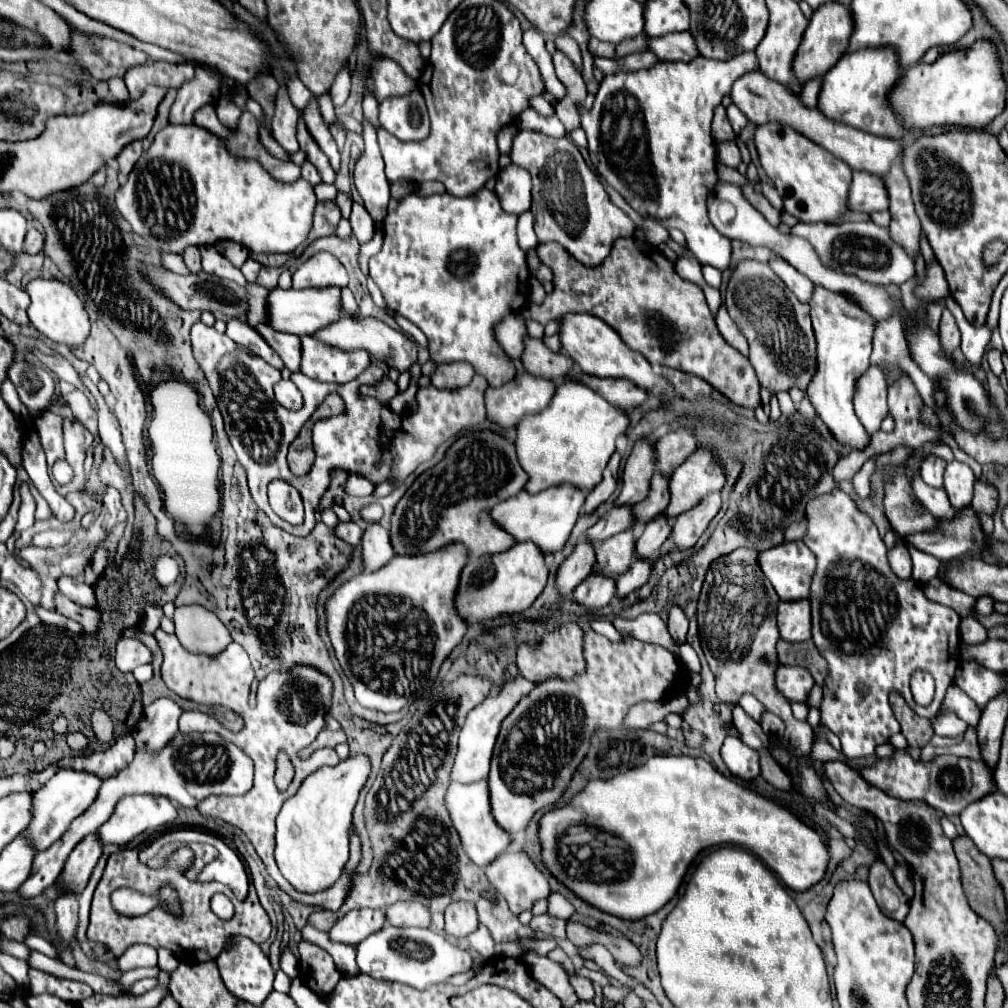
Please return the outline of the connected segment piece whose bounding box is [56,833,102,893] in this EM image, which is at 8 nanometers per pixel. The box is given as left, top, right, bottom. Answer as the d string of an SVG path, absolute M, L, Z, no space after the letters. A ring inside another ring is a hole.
M94 833L84 837L72 849L62 873L56 879L56 887L60 889L60 893L70 893L70 889L74 889L74 893L82 893L100 855L102 855L100 839Z

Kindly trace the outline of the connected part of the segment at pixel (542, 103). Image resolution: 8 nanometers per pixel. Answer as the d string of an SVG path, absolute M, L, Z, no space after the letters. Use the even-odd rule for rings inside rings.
M532 97L530 107L536 109L540 115L552 115L554 113L554 105L548 103L544 97Z

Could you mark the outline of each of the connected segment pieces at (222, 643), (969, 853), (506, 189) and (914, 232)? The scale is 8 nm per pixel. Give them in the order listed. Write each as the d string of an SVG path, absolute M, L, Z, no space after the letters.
M184 605L174 611L176 637L190 653L202 653L214 657L222 653L230 643L230 631L218 619L216 613L202 605Z
M958 835L954 839L954 847L960 861L962 885L968 895L970 907L978 915L992 921L998 931L1002 931L1006 925L1006 907L1002 889L994 879L990 859L986 855L980 855L980 851L966 835Z
M508 165L500 169L496 177L496 195L500 197L502 209L506 213L520 215L530 209L532 199L532 183L530 173L518 165Z
M894 165L890 169L890 173L886 177L882 177L886 187L888 187L888 195L890 195L890 215L892 215L892 223L890 223L890 237L894 237L894 241L898 241L898 245L902 245L906 249L906 253L916 259L918 251L920 251L920 221L918 215L914 211L914 203L910 197L910 185L906 181L904 169L900 165Z

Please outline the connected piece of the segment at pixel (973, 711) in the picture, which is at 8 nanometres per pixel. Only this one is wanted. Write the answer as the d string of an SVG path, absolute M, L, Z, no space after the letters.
M950 685L950 689L946 691L946 697L942 701L940 713L954 713L958 715L962 721L966 721L968 725L976 727L980 721L980 709L978 705L974 705L974 701L970 701L970 697L966 697L966 693L962 693L962 689L958 689L956 685Z

